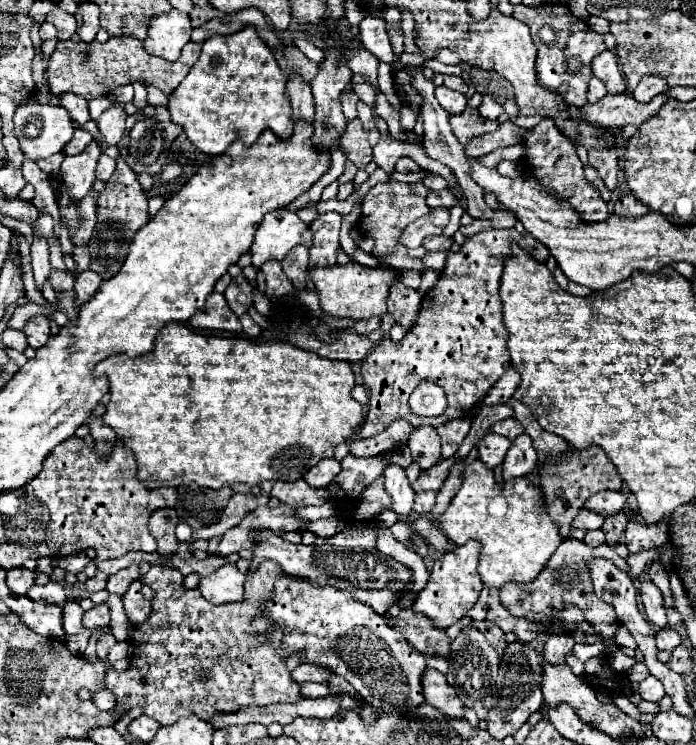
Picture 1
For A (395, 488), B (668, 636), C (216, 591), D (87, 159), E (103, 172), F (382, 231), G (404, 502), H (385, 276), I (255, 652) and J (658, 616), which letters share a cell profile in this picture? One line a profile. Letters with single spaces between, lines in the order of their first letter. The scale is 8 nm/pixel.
A G
B
C
D
E
F
H
I
J

